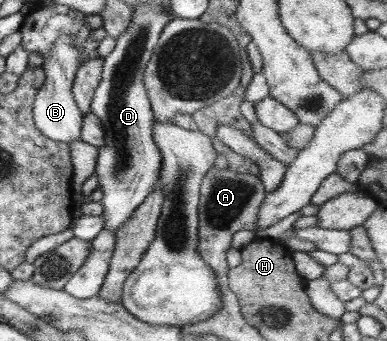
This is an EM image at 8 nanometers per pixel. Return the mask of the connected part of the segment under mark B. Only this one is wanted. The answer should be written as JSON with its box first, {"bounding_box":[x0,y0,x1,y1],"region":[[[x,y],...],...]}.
{"bounding_box":[32,34,83,144],"region":[[[61,34],[53,44],[52,50],[44,57],[42,67],[45,79],[32,106],[33,121],[44,136],[56,142],[70,144],[80,140],[83,114],[73,100],[73,82],[81,62],[81,50],[69,34]]]}

